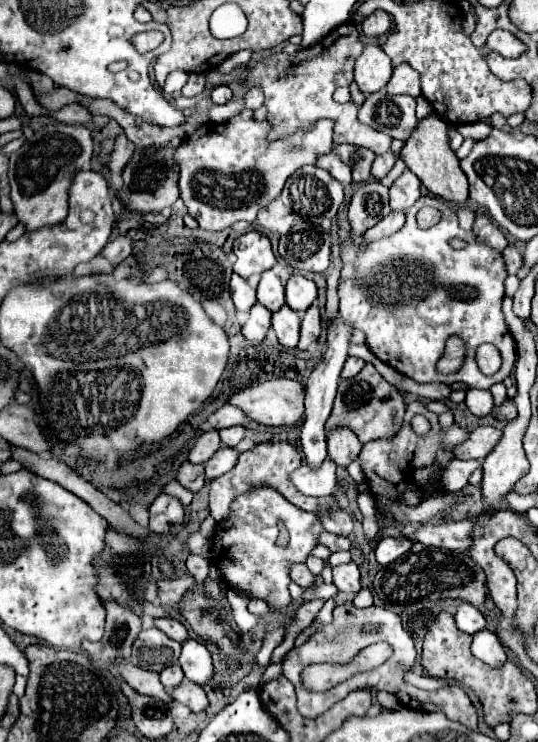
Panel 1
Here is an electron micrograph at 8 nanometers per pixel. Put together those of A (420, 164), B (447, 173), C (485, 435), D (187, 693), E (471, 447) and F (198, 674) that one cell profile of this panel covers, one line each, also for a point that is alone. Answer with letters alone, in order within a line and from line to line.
A B
C E
D
F

